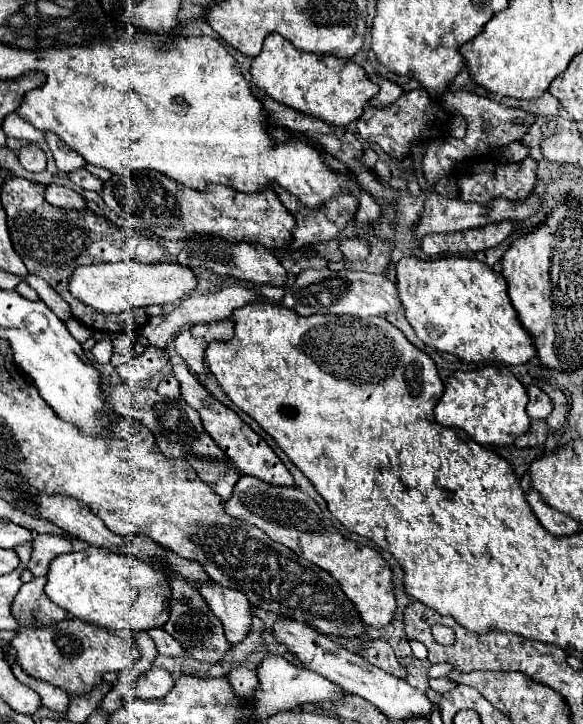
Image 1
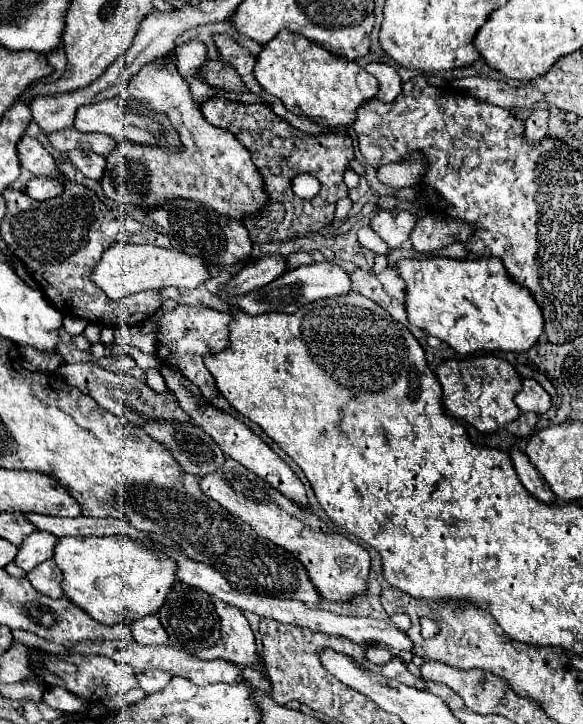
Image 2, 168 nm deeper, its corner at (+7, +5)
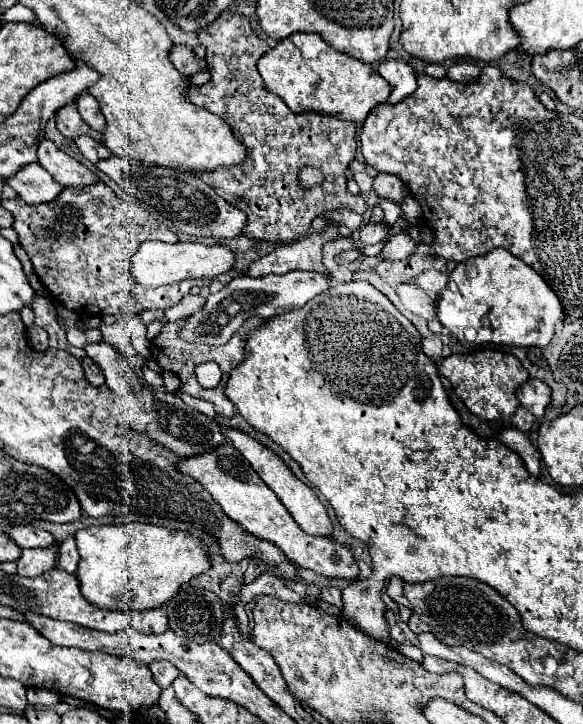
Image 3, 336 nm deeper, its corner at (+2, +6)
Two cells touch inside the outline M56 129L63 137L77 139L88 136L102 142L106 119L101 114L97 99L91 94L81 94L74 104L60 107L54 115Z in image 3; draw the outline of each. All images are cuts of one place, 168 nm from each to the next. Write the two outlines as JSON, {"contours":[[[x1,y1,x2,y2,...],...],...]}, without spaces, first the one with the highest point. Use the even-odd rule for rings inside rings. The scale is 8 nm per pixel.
{"contours":[[[81,94,75,102,79,115,91,129,104,133,106,128,106,119,101,114,97,99,91,94]],[[68,104,60,107,54,115,56,129,63,137,77,139,77,137,88,136,94,140,102,142,102,133,95,131,83,121,79,115,76,104]]]}

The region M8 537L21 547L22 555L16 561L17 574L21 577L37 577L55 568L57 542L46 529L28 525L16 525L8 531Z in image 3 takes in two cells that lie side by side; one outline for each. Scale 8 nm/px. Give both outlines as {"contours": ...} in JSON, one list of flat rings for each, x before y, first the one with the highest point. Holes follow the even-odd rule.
{"contours":[[[16,525,8,531,8,537,16,543,21,550,26,548,49,548,50,545,56,544,52,533,46,529,32,527,28,525]],[[57,543,49,548,26,548,22,550,22,555,16,561,17,574,21,577,37,577,55,568,55,553,57,553]]]}

